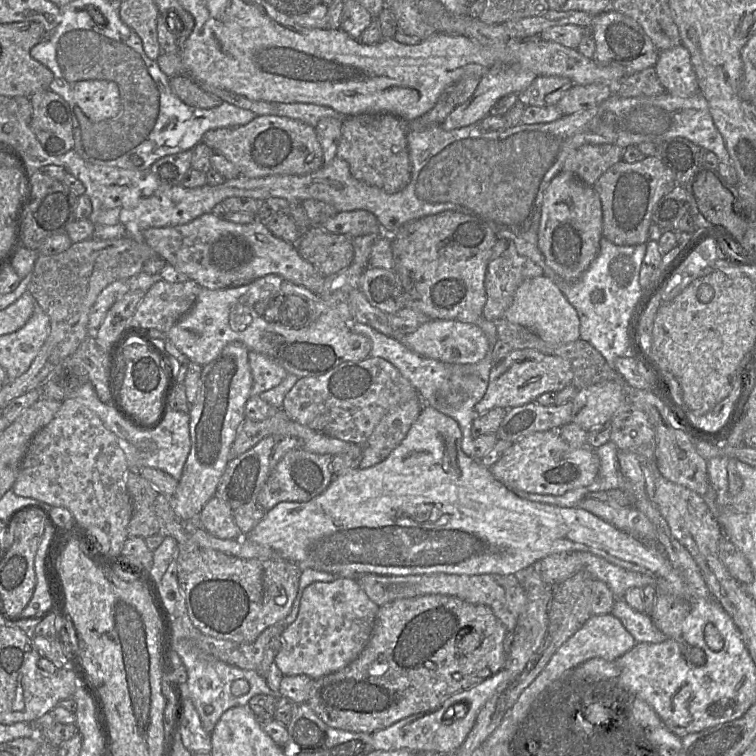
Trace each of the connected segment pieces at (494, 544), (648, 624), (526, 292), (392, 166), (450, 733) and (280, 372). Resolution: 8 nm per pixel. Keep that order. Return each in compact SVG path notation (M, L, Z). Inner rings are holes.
M423 403L406 437L380 463L334 476L323 493L307 502L277 504L242 537L273 549L281 559L300 568L346 577L430 573L510 575L551 554L590 552L616 566L653 578L661 592L690 600L685 580L662 551L649 548L636 537L582 508L559 507L519 497L493 476L490 467L467 456L461 449L461 442L458 422Z
M624 599L616 600L610 614L621 621L636 643L662 643L668 639L654 625L651 616L634 610Z
M544 274L527 279L519 285L503 319L532 330L542 340L553 345L566 344L580 338L580 320L576 309L555 282Z
M389 113L347 116L342 123L336 157L348 163L351 175L358 181L387 193L396 193L411 179L407 134L407 121Z
M505 670L486 678L481 683L447 698L436 710L418 713L404 718L390 727L372 734L374 750L408 750L410 752L430 752L447 754L455 752L471 731L477 715L484 704L494 695L505 679Z
M250 351L248 361L253 379L251 396L260 396L278 386L288 375L284 368L262 354Z

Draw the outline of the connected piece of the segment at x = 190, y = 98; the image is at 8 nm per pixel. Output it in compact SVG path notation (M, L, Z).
M180 75L169 79L172 92L188 106L211 109L223 102L217 96L202 90L201 86L187 75Z

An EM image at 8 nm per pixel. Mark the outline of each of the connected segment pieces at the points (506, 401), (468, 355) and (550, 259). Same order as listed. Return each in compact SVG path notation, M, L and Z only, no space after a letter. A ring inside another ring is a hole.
M532 348L513 349L503 360L495 363L489 375L487 390L474 409L483 414L493 408L510 409L535 401L546 392L559 392L573 381L573 372L568 360L544 354Z
M432 319L399 340L409 350L425 358L450 364L476 364L485 357L490 347L478 324L443 319Z
M560 171L546 187L541 206L538 246L546 264L567 281L575 281L580 278L599 254L602 226L602 203L594 187L584 183L572 172Z

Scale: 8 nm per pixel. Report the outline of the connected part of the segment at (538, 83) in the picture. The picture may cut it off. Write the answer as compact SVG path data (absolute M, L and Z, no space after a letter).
M539 76L521 93L521 100L526 106L555 105L573 85L565 77Z

